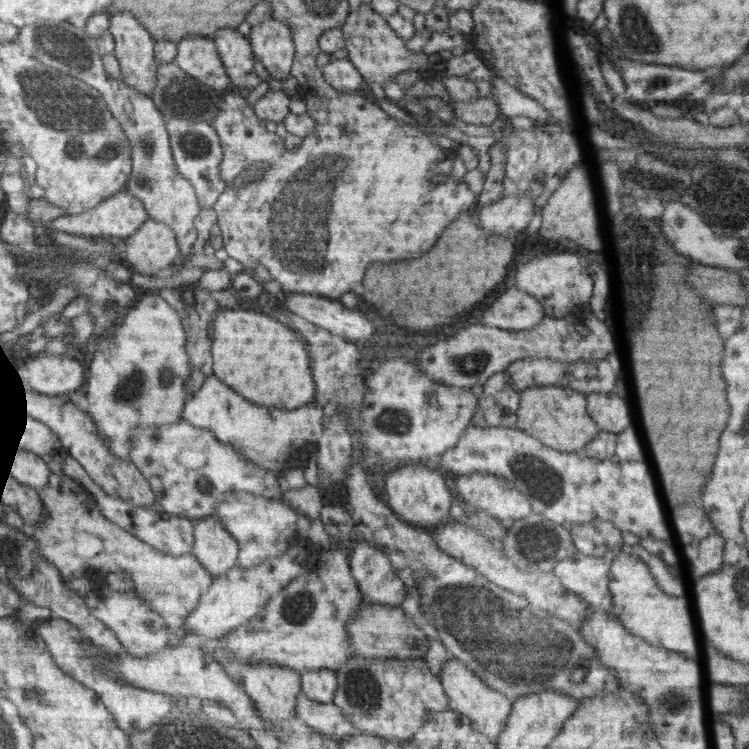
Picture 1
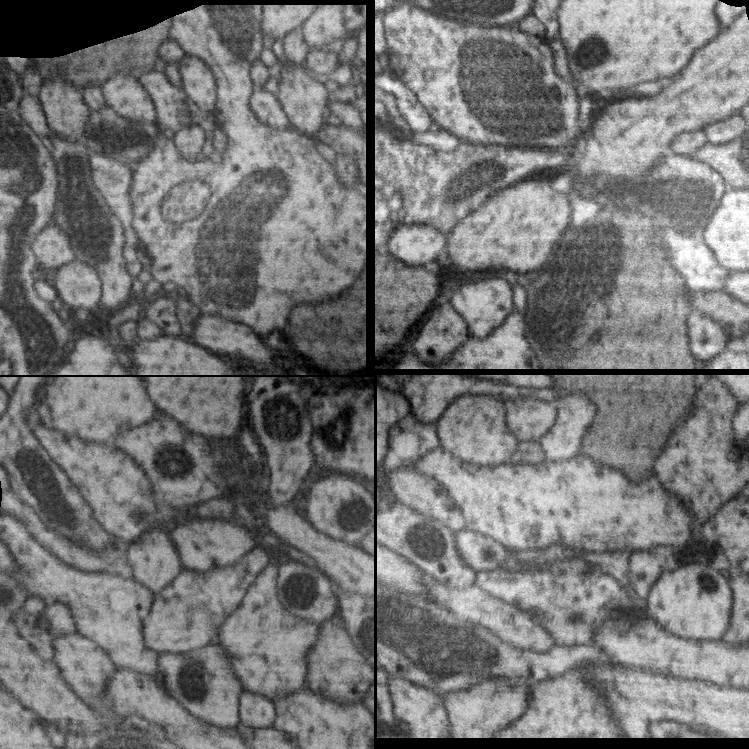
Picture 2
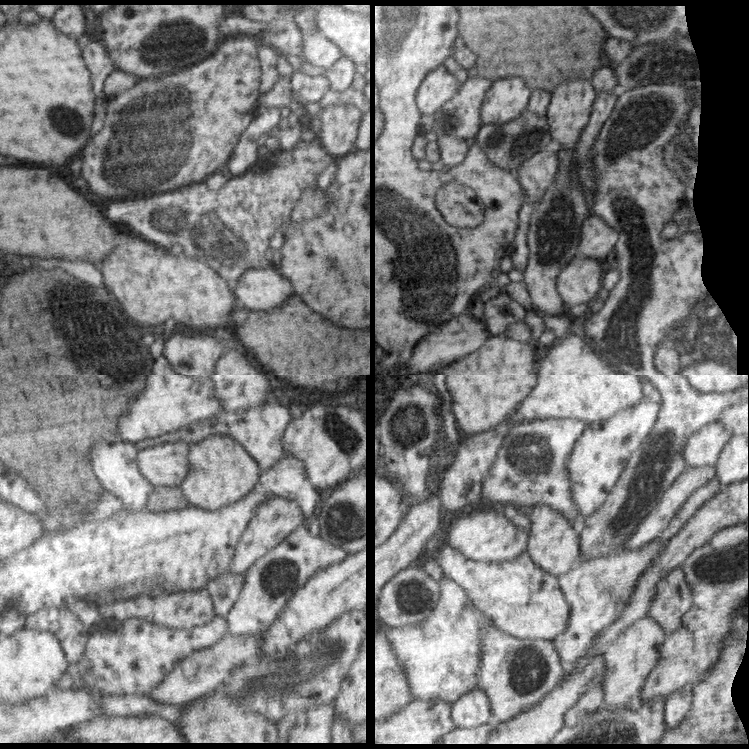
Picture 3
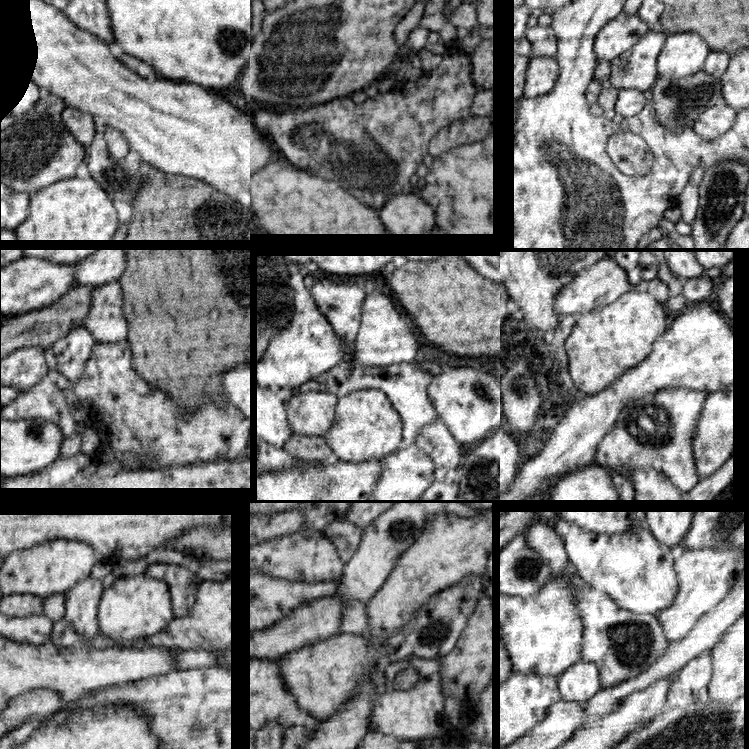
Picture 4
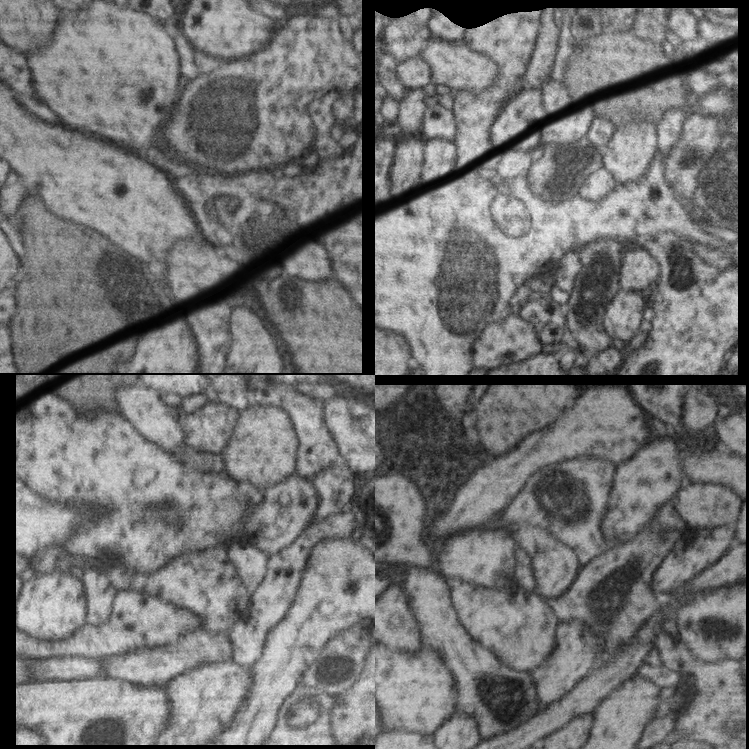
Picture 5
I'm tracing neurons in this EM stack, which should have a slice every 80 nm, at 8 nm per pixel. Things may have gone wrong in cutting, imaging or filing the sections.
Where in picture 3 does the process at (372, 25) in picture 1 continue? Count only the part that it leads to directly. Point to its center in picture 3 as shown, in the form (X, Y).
(340, 127)

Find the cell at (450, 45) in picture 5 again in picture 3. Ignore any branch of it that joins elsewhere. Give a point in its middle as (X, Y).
(356, 35)

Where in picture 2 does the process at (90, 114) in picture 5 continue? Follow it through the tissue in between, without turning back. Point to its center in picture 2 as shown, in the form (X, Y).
(624, 20)

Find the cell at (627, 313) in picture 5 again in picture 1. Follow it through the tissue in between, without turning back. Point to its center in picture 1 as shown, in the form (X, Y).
(152, 247)

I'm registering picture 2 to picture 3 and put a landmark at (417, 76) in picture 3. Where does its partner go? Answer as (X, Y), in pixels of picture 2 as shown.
(211, 67)

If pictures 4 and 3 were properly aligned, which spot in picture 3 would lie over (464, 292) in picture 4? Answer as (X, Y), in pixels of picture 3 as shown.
(317, 345)

